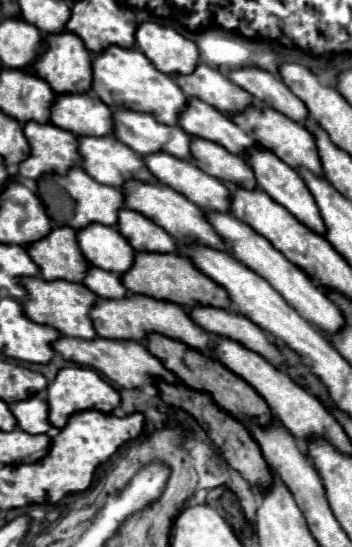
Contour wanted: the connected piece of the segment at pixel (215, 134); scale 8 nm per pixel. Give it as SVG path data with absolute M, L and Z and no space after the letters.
M189 99L189 107L179 115L179 125L191 137L213 141L235 155L245 153L249 145L257 145L257 141L239 129L231 117L199 99Z

